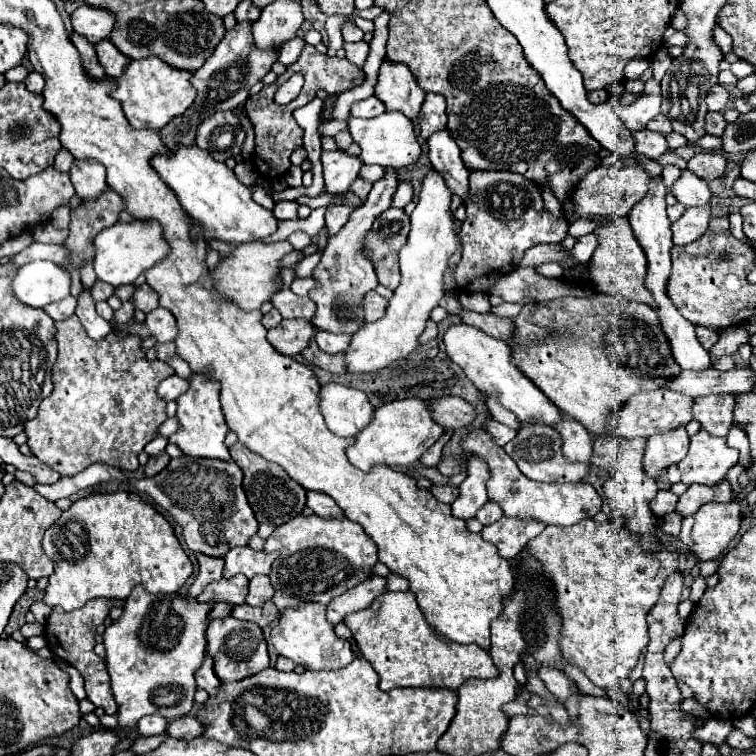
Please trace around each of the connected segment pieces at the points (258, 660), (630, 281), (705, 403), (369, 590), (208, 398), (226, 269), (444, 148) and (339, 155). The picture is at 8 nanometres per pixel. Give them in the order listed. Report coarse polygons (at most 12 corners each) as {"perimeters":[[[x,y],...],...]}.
{"perimeters":[[[232,615],[206,637],[222,683],[270,663],[262,629]],[[628,219],[594,231],[598,291],[654,307]],[[732,395],[696,397],[692,415],[710,435],[732,427]],[[374,575],[328,605],[330,623],[370,607],[386,591],[386,579]],[[190,375],[168,437],[190,457],[232,459],[220,385]],[[288,241],[238,245],[208,273],[244,311],[280,291]],[[450,131],[430,135],[428,157],[466,199],[470,171]],[[342,149],[322,151],[326,193],[346,193],[364,165]]]}

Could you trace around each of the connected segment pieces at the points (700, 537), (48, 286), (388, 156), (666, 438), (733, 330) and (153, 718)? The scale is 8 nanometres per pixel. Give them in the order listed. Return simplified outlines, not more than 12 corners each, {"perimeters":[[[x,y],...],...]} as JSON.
{"perimeters":[[[706,503],[682,519],[700,561],[720,557],[740,529],[740,505]],[[50,261],[18,269],[14,295],[46,307],[70,295],[70,273]],[[398,113],[350,117],[366,165],[402,169],[422,155]],[[684,427],[648,437],[644,471],[658,479],[688,453]],[[728,327],[710,349],[710,359],[734,355],[750,333],[744,327]],[[146,715],[138,721],[144,737],[160,735],[168,727],[162,715]]]}

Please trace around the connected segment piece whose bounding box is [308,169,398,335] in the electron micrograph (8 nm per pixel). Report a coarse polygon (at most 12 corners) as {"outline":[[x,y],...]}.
{"outline":[[396,171],[328,239],[312,271],[312,323],[356,333],[362,295],[378,285],[362,251],[374,219],[390,209]]}

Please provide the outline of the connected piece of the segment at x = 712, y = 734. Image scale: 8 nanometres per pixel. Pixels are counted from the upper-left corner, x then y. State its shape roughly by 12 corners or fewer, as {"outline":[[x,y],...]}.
{"outline":[[712,717],[694,733],[702,743],[722,745],[732,721]]}

